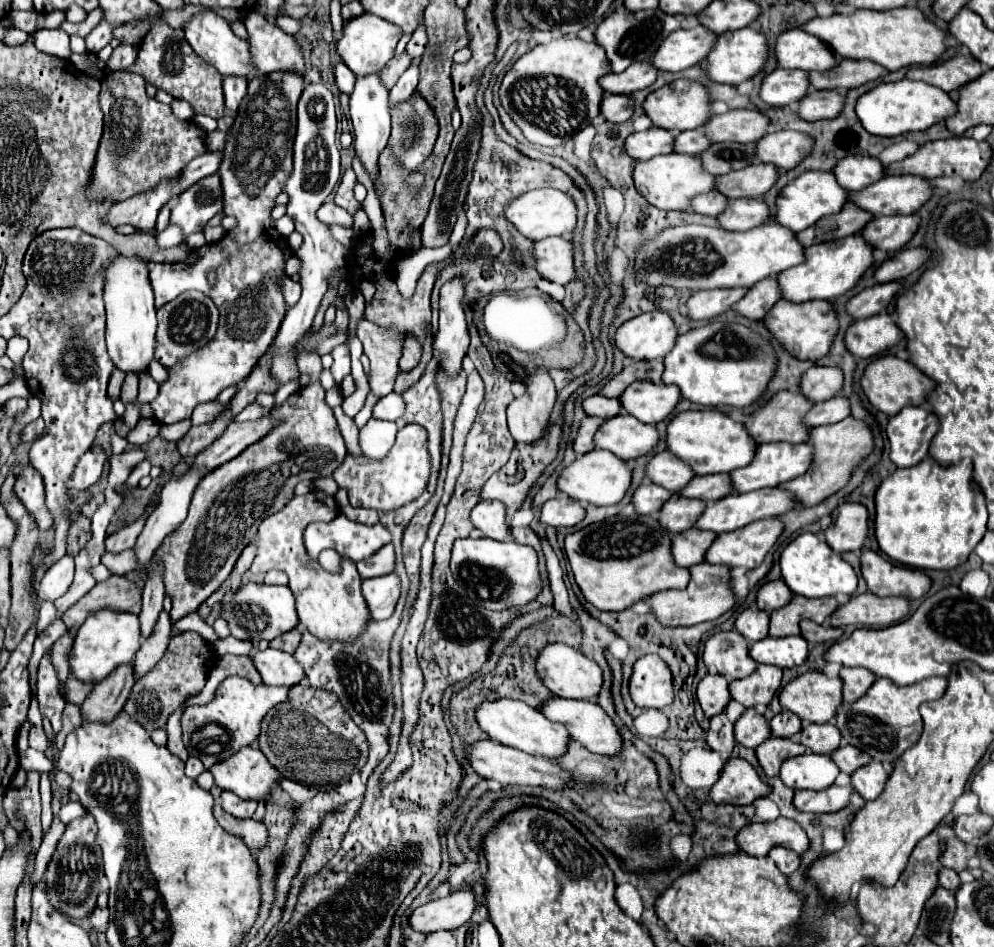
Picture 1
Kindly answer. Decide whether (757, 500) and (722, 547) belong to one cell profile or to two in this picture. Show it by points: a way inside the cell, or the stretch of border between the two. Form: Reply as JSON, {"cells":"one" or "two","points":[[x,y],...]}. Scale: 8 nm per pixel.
{"cells":"two","points":[[717,534],[744,528],[744,525],[748,526],[749,524],[752,524],[754,521],[759,521],[760,519],[777,517]]}

